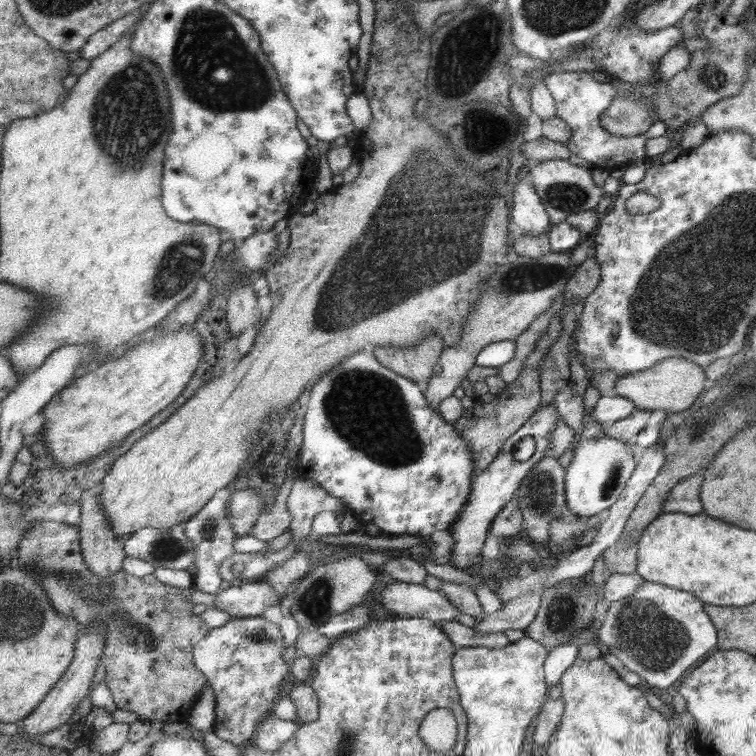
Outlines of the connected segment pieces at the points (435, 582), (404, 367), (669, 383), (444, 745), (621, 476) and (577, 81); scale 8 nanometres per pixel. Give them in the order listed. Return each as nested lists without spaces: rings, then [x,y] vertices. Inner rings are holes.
[[[425,575],[425,584],[429,590],[439,590],[455,605],[455,609],[463,615],[469,615],[475,620],[483,616],[481,606],[475,597],[475,593],[467,586],[455,584],[455,582],[441,582],[432,575]]]
[[[427,335],[417,345],[411,347],[393,347],[383,345],[375,347],[372,354],[387,369],[411,379],[418,385],[428,384],[433,374],[433,366],[442,354],[441,335]]]
[[[669,357],[655,365],[618,377],[613,390],[617,396],[629,399],[635,410],[662,411],[663,414],[691,409],[693,400],[703,388],[703,370],[699,364],[679,357]]]
[[[433,709],[423,717],[419,736],[434,753],[449,754],[456,741],[456,718],[449,709]]]
[[[585,413],[581,424],[583,431],[577,445],[573,448],[573,456],[566,469],[563,495],[565,495],[567,509],[578,517],[587,518],[594,514],[606,513],[610,506],[618,500],[637,462],[627,451],[627,445],[619,439],[607,437],[601,431],[601,424],[596,422],[591,414]]]
[[[555,71],[542,81],[554,97],[556,116],[570,128],[570,138],[564,146],[570,154],[585,160],[592,168],[601,168],[610,173],[632,166],[645,157],[644,145],[648,139],[667,135],[665,123],[657,119],[656,112],[650,112],[653,122],[645,133],[635,137],[623,138],[603,129],[603,126],[599,125],[599,114],[602,114],[617,96],[617,89],[611,82],[598,82],[587,72],[575,71]]]

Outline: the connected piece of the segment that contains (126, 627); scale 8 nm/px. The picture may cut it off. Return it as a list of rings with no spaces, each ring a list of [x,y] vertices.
[[[33,520],[33,525],[19,541],[17,561],[29,576],[37,576],[43,582],[39,587],[45,595],[51,596],[51,606],[57,606],[64,618],[73,619],[79,630],[84,630],[91,622],[104,624],[106,646],[99,665],[105,667],[105,683],[116,708],[135,712],[138,720],[146,722],[158,720],[163,724],[187,718],[199,692],[208,686],[205,675],[194,666],[192,654],[195,646],[209,633],[209,624],[203,623],[200,616],[191,612],[193,604],[187,600],[193,591],[191,585],[188,588],[172,587],[157,581],[152,574],[135,577],[123,570],[115,572],[111,580],[99,580],[87,568],[82,557],[78,527],[63,521]]]

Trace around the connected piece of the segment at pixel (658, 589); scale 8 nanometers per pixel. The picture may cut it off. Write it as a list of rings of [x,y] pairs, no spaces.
[[[643,580],[637,590],[608,606],[602,623],[595,626],[596,638],[623,666],[635,672],[652,688],[667,688],[683,672],[718,644],[718,632],[703,610],[701,600],[674,587]]]

